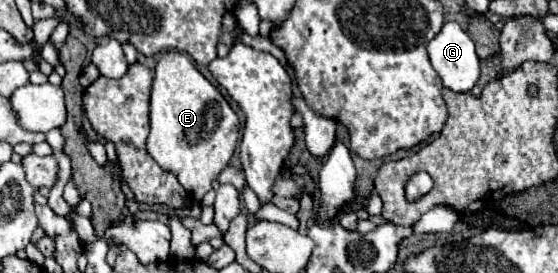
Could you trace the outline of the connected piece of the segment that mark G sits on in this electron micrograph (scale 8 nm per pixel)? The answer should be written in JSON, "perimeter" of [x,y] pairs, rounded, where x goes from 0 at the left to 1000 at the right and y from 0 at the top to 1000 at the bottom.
{"perimeter":[[[797,84],[765,158],[776,253],[808,333],[837,341],[858,289],[858,209],[844,136],[819,92]]]}

